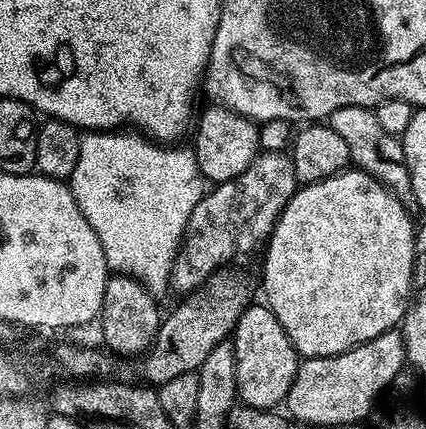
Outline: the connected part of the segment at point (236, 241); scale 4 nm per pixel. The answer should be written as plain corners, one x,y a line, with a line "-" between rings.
264,152
258,153
247,172
235,176
235,180
216,183
199,204
195,204
195,212
191,212
191,220
187,220
181,246
171,264
168,289
183,294
179,296
192,295
228,262
245,258
257,249
258,253
268,243
273,226
298,189
292,161
285,156
270,156

